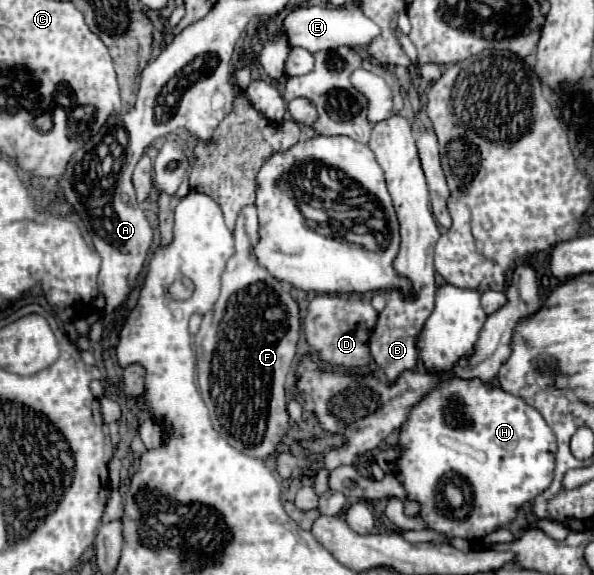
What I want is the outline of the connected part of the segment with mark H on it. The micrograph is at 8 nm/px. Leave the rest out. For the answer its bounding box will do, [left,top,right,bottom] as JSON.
[398,379,556,541]

